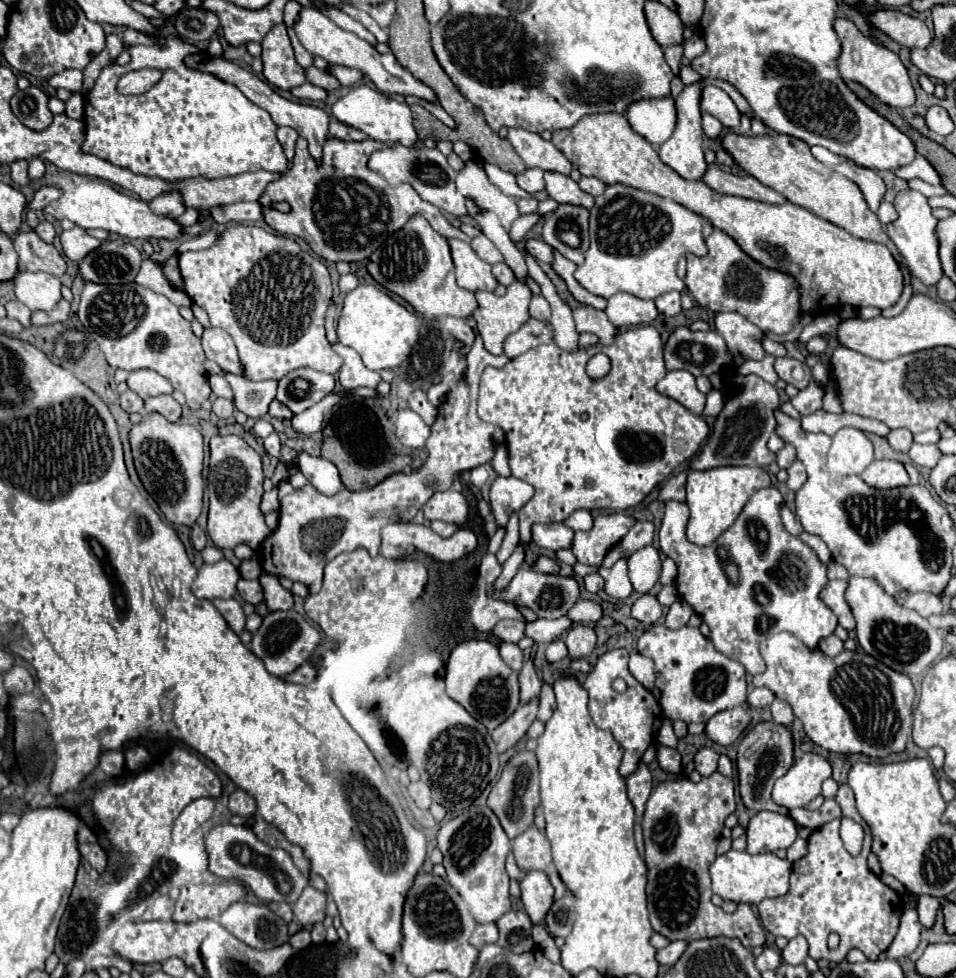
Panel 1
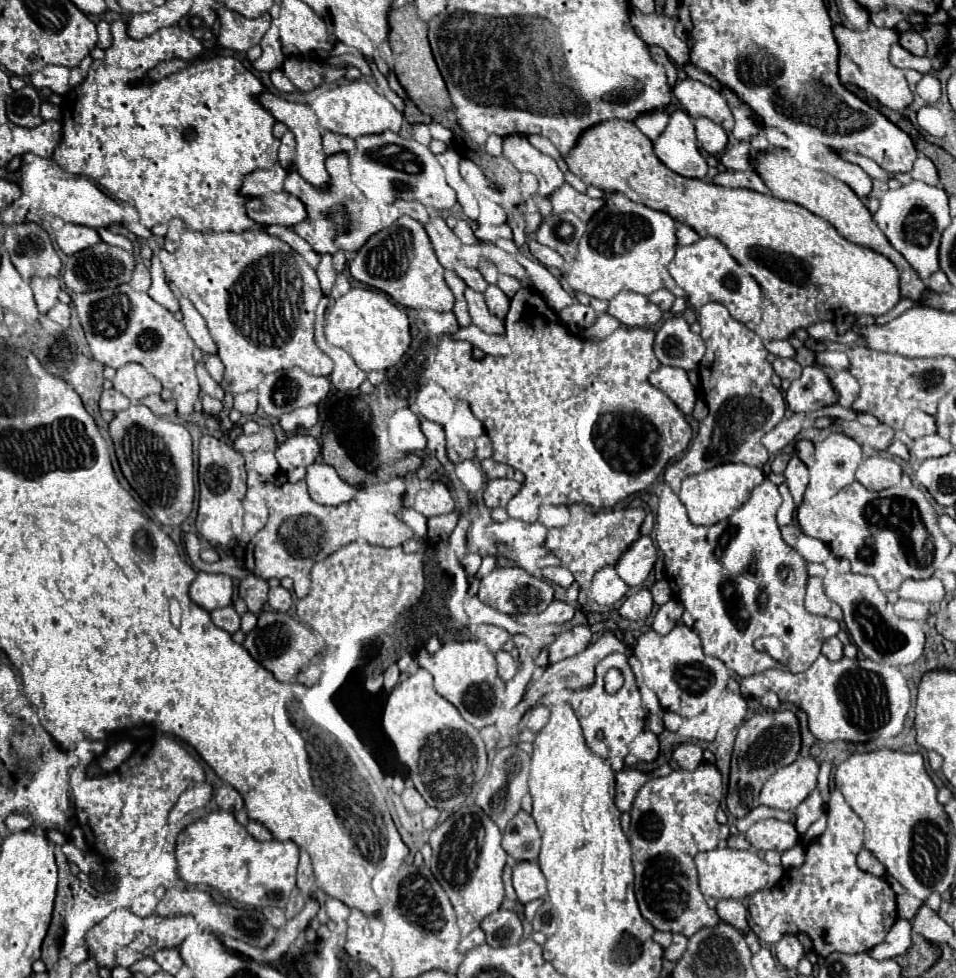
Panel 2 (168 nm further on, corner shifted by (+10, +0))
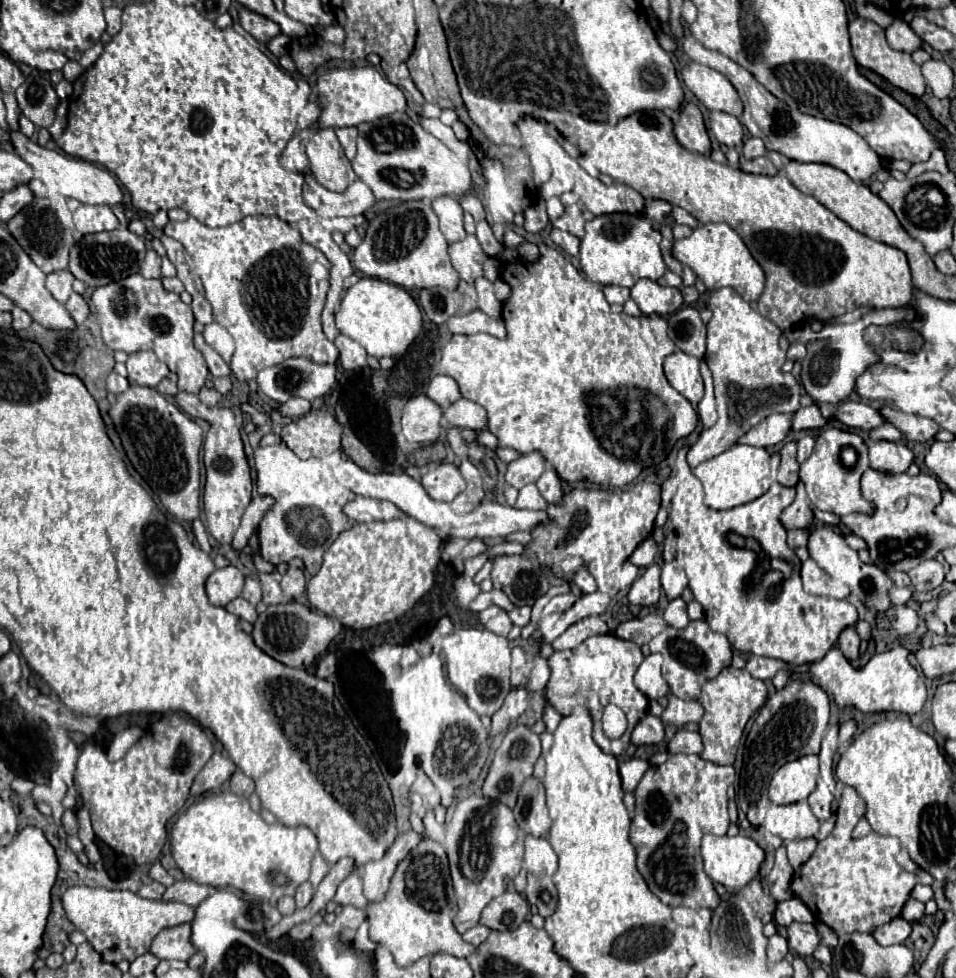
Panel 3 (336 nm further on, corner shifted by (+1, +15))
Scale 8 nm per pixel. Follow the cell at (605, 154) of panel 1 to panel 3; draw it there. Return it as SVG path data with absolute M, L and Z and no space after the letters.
M649 110L649 120L643 112L635 112L619 124L607 128L603 136L593 144L589 158L599 168L601 174L611 176L615 182L635 188L645 200L661 198L673 206L685 208L699 224L725 222L729 224L745 242L753 258L761 264L767 276L763 294L759 296L759 314L787 330L793 324L803 322L805 316L817 316L829 320L851 312L853 306L871 308L903 308L911 300L913 284L907 266L907 256L883 242L871 240L869 236L853 230L841 218L837 218L829 208L819 204L813 196L799 192L785 174L763 176L747 174L739 168L727 164L717 164L707 154L697 154L685 150L673 136L673 122L661 110Z

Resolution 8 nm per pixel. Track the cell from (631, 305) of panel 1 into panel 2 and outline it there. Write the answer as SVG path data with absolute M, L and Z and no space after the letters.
M620 291L614 299L610 299L606 313L628 327L654 325L662 317L662 311L646 295L632 291Z

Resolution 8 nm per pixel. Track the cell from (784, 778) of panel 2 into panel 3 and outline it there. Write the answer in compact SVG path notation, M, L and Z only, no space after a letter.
M815 754L801 756L783 764L769 784L769 800L773 804L793 804L807 800L815 790L819 776L819 758Z

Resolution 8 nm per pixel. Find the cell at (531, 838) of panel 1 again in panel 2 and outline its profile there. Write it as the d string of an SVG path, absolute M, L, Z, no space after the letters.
M520 811L508 825L502 837L504 851L516 861L536 861L540 853L540 831L536 829L534 819Z

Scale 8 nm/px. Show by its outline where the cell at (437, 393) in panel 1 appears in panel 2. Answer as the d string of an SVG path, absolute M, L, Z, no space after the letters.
M430 381L430 383L420 387L416 401L414 401L414 407L422 417L444 425L452 417L454 401L446 395L446 391L440 385Z

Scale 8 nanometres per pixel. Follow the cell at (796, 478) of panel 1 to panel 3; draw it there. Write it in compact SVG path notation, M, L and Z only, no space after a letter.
M803 436L799 442L797 442L797 462L805 462L811 452L813 452L813 446L815 446L815 440L811 436Z

